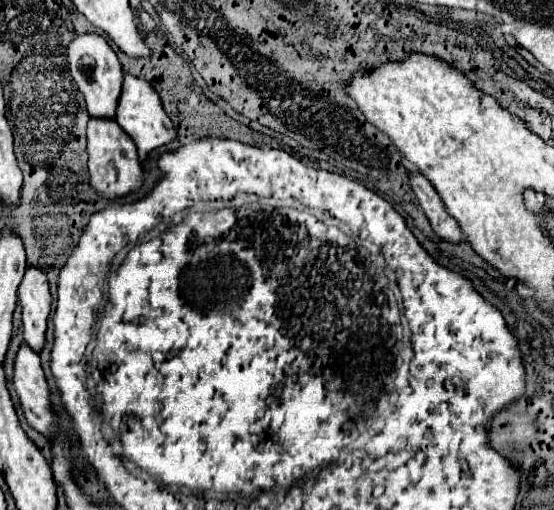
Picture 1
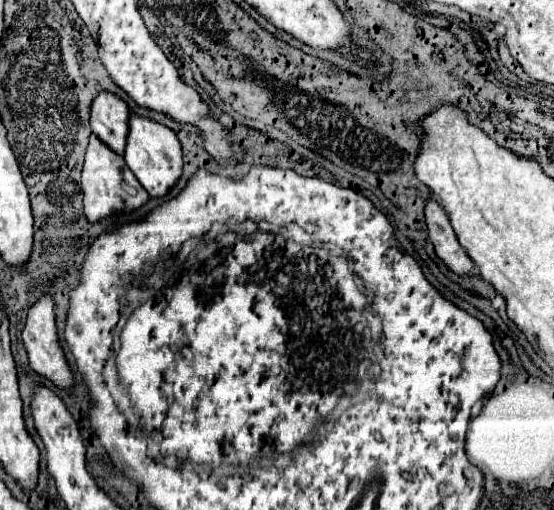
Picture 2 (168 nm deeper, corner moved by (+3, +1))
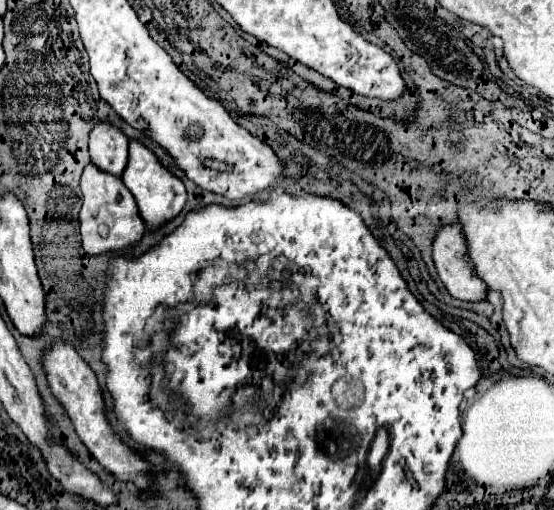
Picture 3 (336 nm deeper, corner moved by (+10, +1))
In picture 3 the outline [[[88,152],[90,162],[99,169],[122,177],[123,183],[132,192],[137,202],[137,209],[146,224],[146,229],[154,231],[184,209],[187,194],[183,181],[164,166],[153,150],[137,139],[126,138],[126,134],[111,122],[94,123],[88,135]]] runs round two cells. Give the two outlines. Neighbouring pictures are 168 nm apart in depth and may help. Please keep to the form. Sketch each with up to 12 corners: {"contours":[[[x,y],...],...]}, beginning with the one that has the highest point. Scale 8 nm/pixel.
{"contours":[[[108,121],[88,135],[90,162],[122,177],[129,139]],[[129,139],[122,172],[154,231],[186,205],[186,186],[157,154]]]}

